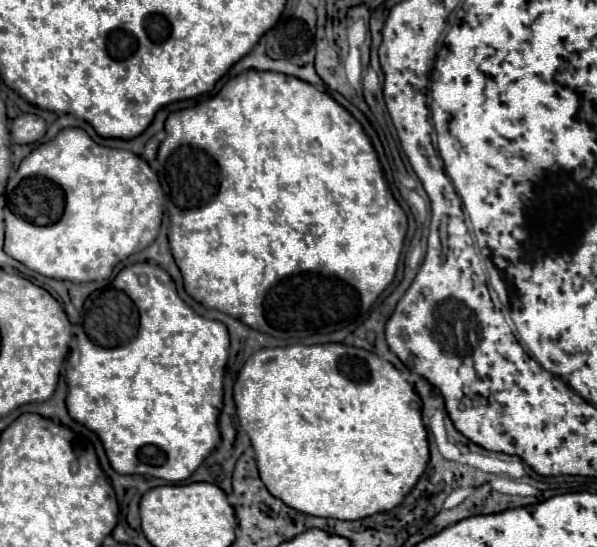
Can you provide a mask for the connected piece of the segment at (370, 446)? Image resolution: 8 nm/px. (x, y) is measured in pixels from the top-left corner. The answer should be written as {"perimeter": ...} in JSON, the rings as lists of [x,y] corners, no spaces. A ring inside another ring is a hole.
{"perimeter":[[[324,343],[317,345],[295,344],[292,347],[274,347],[274,349],[260,349],[256,351],[242,367],[236,383],[234,383],[234,401],[236,401],[236,413],[240,419],[242,429],[248,433],[254,453],[260,477],[268,491],[282,499],[288,507],[294,507],[296,511],[316,515],[316,517],[332,517],[332,519],[362,519],[368,515],[374,515],[376,511],[388,511],[404,499],[404,495],[416,485],[416,479],[424,473],[424,467],[428,463],[428,433],[422,425],[422,413],[420,413],[420,397],[414,393],[412,385],[402,377],[394,365],[388,361],[376,357],[370,351],[352,347],[344,343]],[[260,367],[260,383],[252,387],[252,371]]]}

